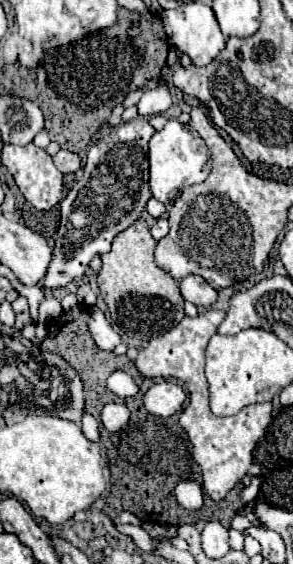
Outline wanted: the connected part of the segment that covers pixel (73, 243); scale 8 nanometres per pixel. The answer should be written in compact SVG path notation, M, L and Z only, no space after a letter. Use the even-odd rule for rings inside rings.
M137 116L129 122L121 122L119 126L105 130L101 138L89 148L83 176L61 202L61 222L55 238L53 260L43 280L45 288L57 288L73 280L81 280L89 268L89 260L109 252L113 236L143 216L145 204L151 198L147 184L147 142L153 132L155 130L149 120Z

